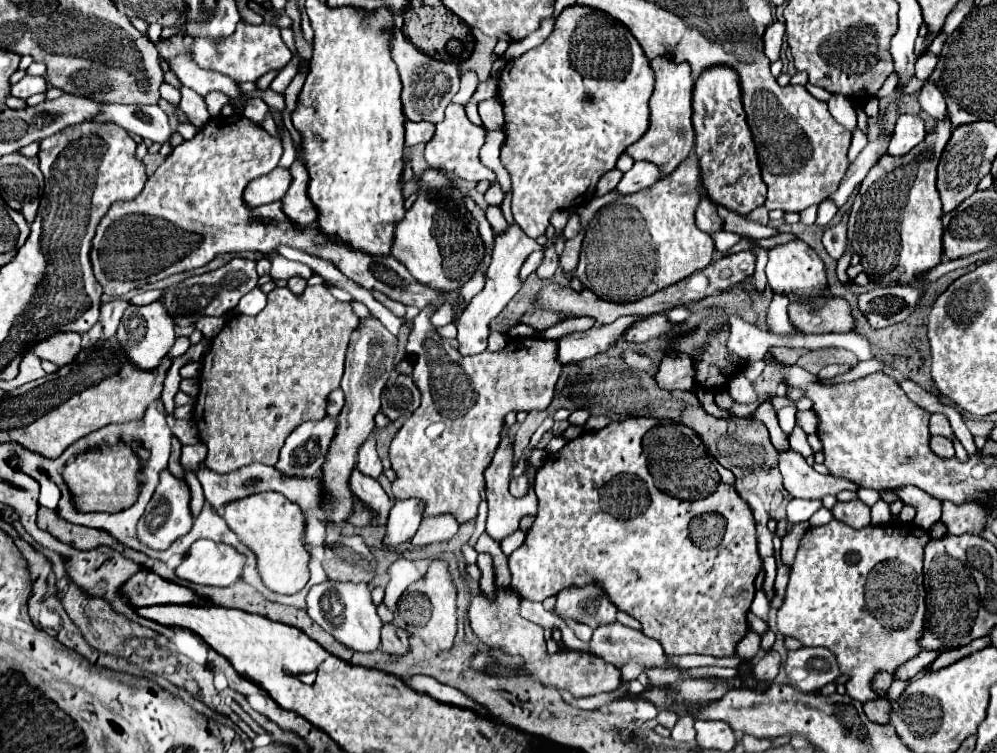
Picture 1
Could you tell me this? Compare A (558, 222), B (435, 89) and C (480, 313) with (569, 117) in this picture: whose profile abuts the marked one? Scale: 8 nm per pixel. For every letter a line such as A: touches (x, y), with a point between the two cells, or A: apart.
A: touches (554, 211)
B: apart
C: touches (524, 231)

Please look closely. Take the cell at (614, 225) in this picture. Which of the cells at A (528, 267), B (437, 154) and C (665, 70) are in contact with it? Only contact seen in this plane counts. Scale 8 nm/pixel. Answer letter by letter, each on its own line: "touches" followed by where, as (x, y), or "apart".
A: apart
B: apart
C: touches (676, 167)

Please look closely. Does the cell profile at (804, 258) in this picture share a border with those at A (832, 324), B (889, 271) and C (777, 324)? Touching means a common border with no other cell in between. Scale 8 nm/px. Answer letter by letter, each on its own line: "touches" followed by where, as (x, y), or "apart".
A: touches (808, 299)
B: apart
C: touches (782, 294)

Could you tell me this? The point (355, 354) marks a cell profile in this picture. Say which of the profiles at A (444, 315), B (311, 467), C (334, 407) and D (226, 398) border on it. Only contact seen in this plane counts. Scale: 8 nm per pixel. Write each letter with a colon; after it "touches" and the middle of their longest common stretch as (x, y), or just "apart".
A: apart
B: touches (328, 447)
C: touches (344, 402)
D: touches (345, 353)

